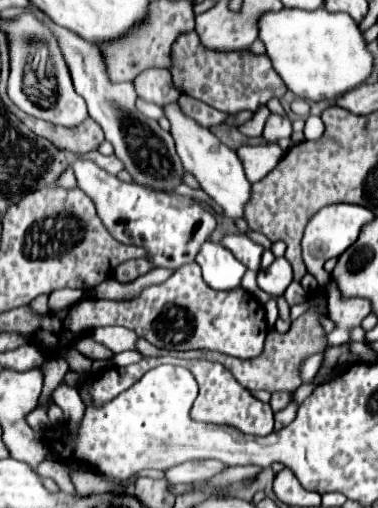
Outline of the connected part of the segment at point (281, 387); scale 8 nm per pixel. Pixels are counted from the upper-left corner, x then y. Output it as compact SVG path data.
M325 303L319 305L319 307L311 307L307 309L299 319L295 319L291 323L291 329L287 333L277 333L275 329L271 329L267 333L267 339L265 339L265 347L263 347L263 353L255 359L237 359L237 357L231 357L231 355L225 355L225 353L217 353L217 351L205 351L205 349L199 349L199 351L163 351L154 345L151 345L145 339L139 339L137 341L137 349L141 355L145 357L159 357L161 355L175 355L175 357L183 357L183 359L207 359L207 361L217 361L221 363L225 369L229 369L233 373L233 377L249 391L257 391L257 389L265 389L269 393L273 391L291 391L295 393L295 389L303 383L301 379L301 363L315 355L315 353L321 353L325 351L327 347L327 335L325 335L325 329L321 325L321 315L327 313L327 307Z

